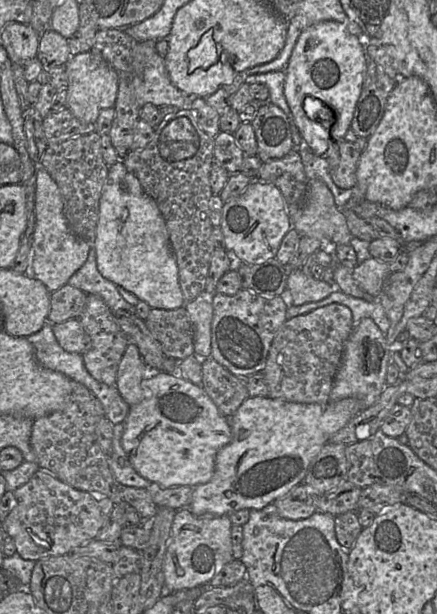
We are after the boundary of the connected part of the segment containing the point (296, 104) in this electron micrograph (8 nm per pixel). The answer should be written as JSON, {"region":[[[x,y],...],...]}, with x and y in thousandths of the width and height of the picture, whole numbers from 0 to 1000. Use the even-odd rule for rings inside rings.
{"region":[[[732,34],[696,49],[682,60],[670,78],[661,99],[650,112],[652,137],[650,153],[657,169],[675,194],[677,204],[691,225],[700,230],[714,248],[725,254],[741,254],[748,248],[755,230],[787,230],[785,225],[808,194],[817,164],[826,155],[835,119],[840,116],[838,77],[819,59],[803,54],[785,39],[769,34]],[[707,65],[725,65],[721,75],[707,73]],[[712,156],[732,163],[762,182],[762,200],[755,197],[709,194],[693,174],[696,161]]]}

